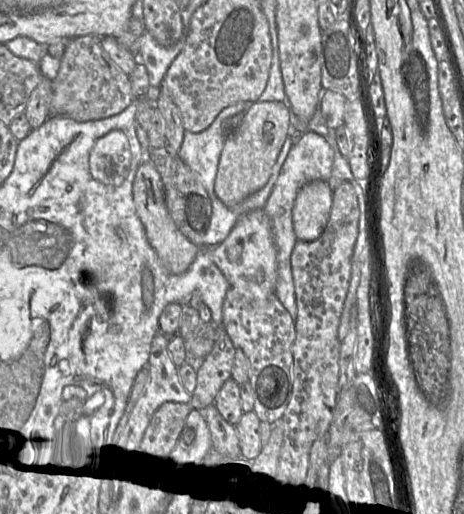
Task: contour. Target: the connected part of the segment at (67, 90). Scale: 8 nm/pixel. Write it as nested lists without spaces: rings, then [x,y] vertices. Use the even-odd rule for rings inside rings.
[[[86,35],[70,39],[60,62],[59,73],[53,80],[52,107],[50,116],[55,112],[78,122],[99,120],[114,116],[125,110],[136,98],[133,93],[130,76],[112,60],[102,46],[102,37]]]

